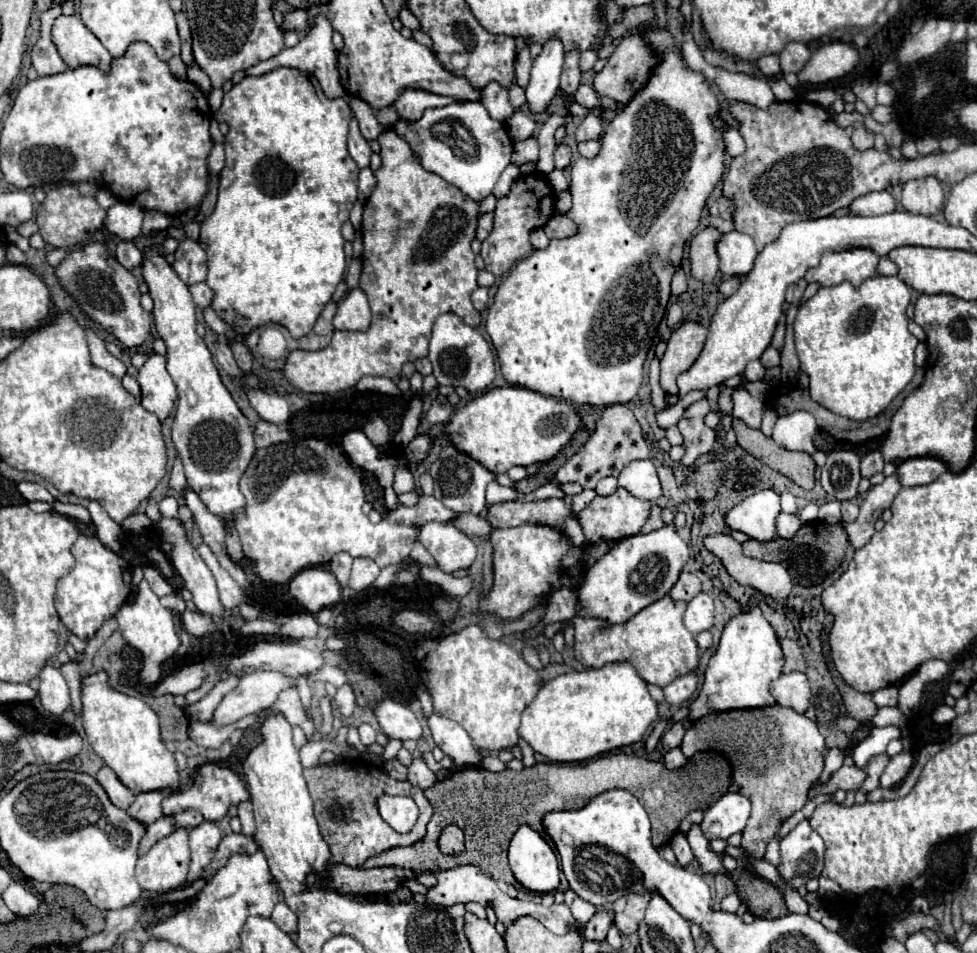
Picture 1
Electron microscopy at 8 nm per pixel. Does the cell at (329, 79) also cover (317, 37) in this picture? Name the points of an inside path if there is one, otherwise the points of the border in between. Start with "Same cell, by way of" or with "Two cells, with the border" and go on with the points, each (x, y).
Same cell, by way of (331, 66)

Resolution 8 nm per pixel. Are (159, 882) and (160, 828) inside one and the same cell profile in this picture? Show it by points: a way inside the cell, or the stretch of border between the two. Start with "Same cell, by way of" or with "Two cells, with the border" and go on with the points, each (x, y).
Two cells, with the border (139, 855), (144, 855), (158, 840), (172, 834), (174, 830), (177, 830), (177, 827)

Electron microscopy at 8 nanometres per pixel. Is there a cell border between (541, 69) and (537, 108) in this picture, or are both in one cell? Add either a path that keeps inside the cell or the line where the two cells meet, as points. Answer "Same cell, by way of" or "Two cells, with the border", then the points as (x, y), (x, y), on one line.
Same cell, by way of (536, 89)

